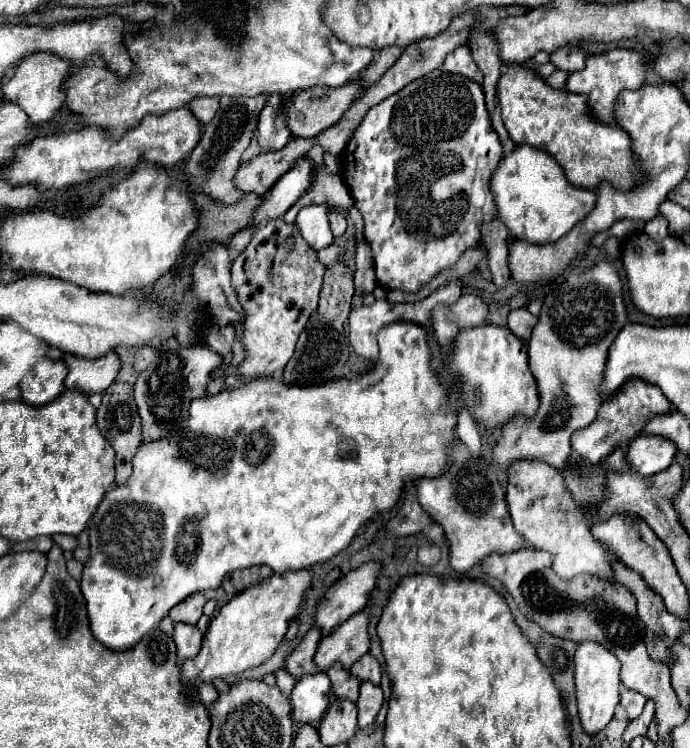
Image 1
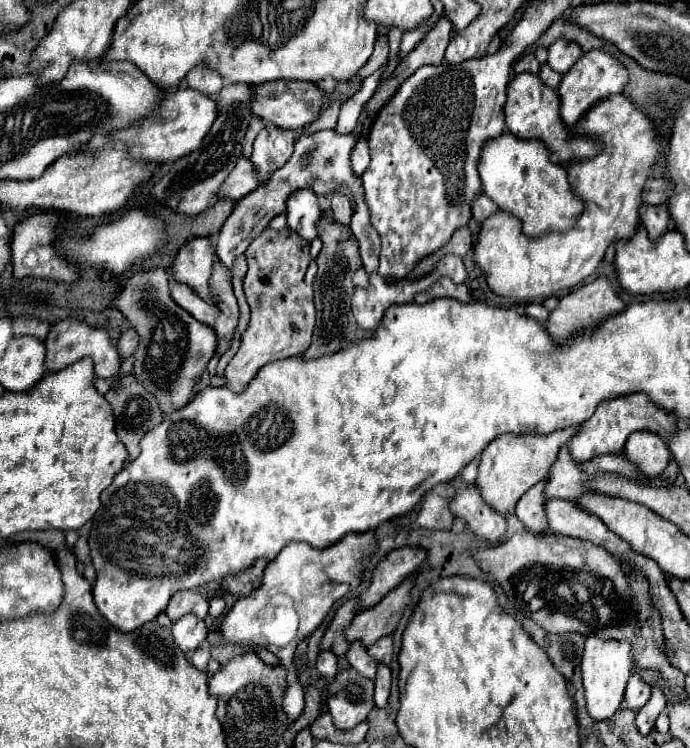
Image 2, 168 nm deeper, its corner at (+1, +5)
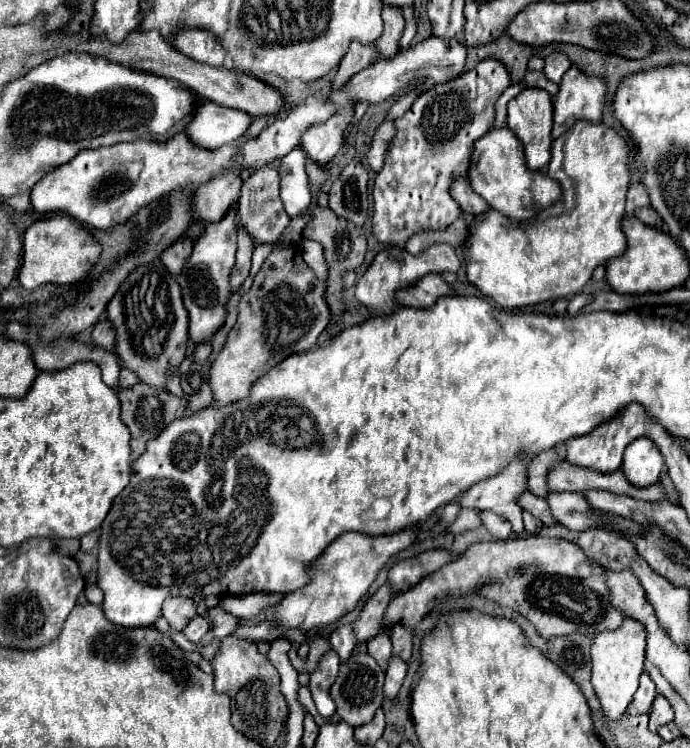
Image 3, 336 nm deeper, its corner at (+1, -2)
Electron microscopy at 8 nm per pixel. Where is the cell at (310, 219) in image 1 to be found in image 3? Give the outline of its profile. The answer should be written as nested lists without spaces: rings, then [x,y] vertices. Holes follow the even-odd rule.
[[[302,145],[298,149],[292,149],[286,157],[282,157],[278,171],[280,171],[280,197],[284,203],[284,209],[290,217],[298,217],[306,213],[310,207],[312,195],[308,187],[308,177],[304,171],[304,161],[306,161],[306,151]]]

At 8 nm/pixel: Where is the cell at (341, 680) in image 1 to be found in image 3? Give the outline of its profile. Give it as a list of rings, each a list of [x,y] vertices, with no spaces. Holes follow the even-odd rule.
[[[378,633],[378,637],[370,639],[368,641],[368,653],[370,653],[370,657],[374,657],[374,661],[378,661],[378,665],[382,665],[382,669],[386,669],[388,659],[392,657],[388,633]]]

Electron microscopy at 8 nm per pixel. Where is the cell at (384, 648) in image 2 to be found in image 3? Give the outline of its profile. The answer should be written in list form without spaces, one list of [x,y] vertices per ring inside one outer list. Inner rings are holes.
[[[394,625],[390,629],[392,639],[392,655],[400,657],[402,661],[408,661],[412,655],[412,631],[404,629],[402,625]]]

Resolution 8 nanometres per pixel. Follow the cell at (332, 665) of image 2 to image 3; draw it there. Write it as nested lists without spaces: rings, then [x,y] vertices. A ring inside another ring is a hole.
[[[342,625],[338,627],[332,635],[330,635],[330,645],[332,645],[332,651],[338,653],[340,661],[346,661],[346,657],[350,657],[356,641],[354,641],[354,635],[352,635],[352,627],[350,625]]]

